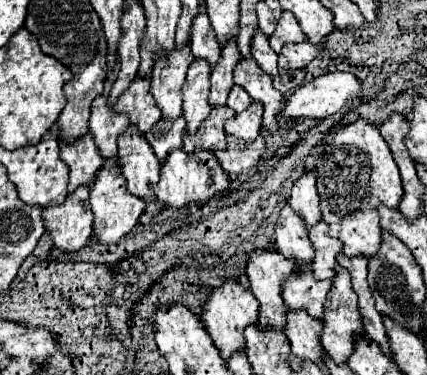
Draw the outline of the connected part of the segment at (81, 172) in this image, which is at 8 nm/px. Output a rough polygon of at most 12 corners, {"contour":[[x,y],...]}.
{"contour":[[90,131],[74,143],[60,139],[70,167],[68,193],[92,181],[104,163]]}

